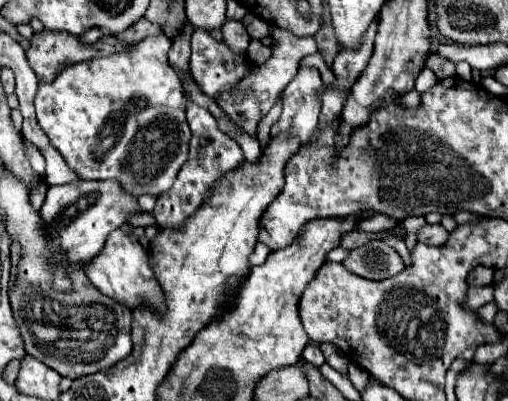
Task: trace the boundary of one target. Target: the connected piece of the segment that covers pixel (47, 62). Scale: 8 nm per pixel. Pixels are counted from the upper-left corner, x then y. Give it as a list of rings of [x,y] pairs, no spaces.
[[[43,30],[33,34],[31,38],[31,48],[27,50],[27,60],[31,62],[31,68],[35,70],[35,74],[39,74],[39,78],[43,80],[51,80],[55,78],[55,74],[59,74],[59,70],[63,70],[69,64],[77,64],[77,62],[85,62],[91,60],[95,56],[109,56],[123,50],[123,42],[119,42],[113,36],[105,36],[101,40],[101,44],[85,44],[81,38],[69,34],[69,32],[57,32],[57,30]]]

